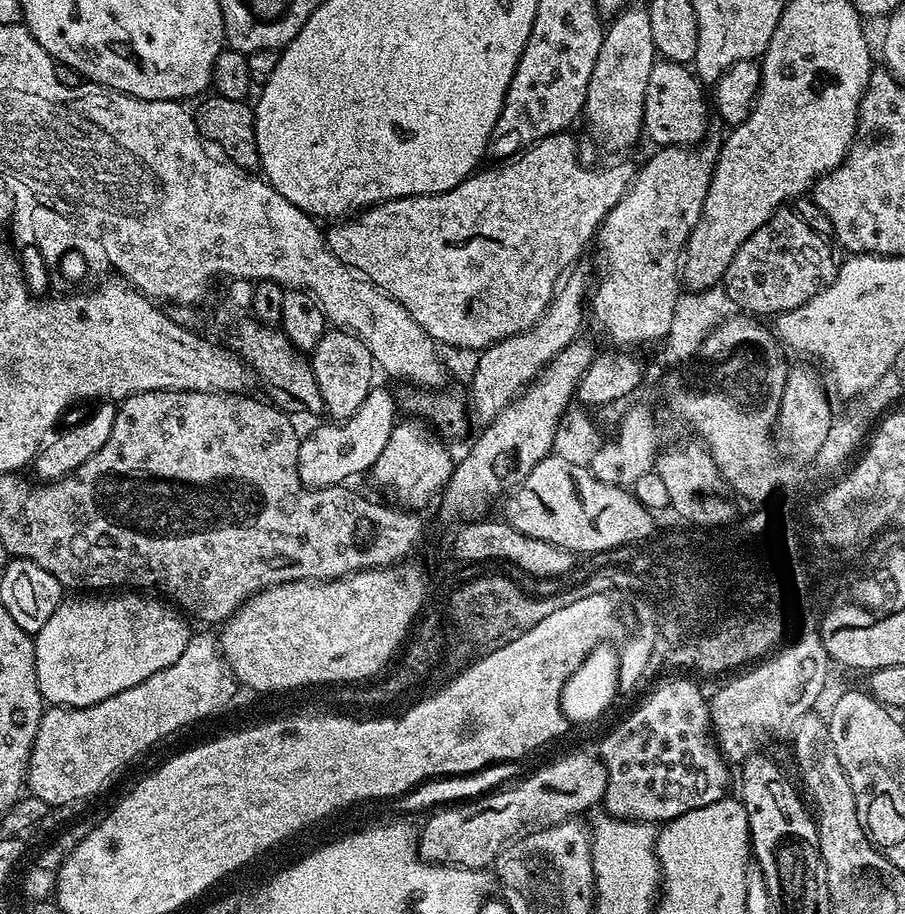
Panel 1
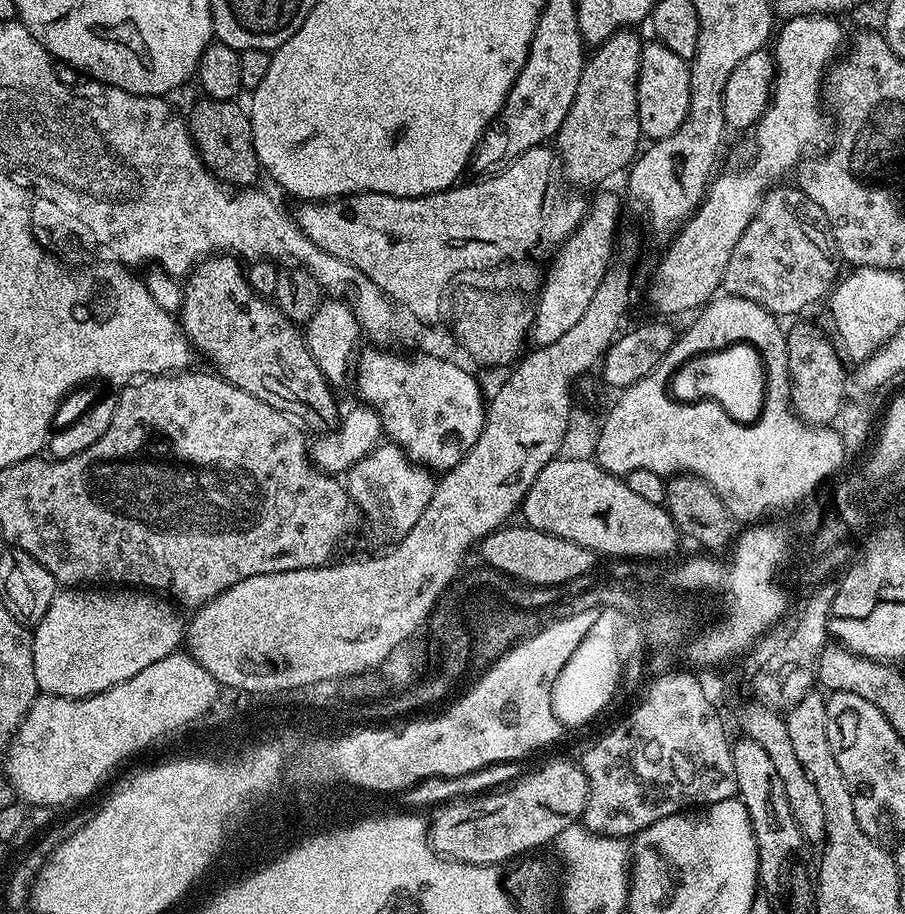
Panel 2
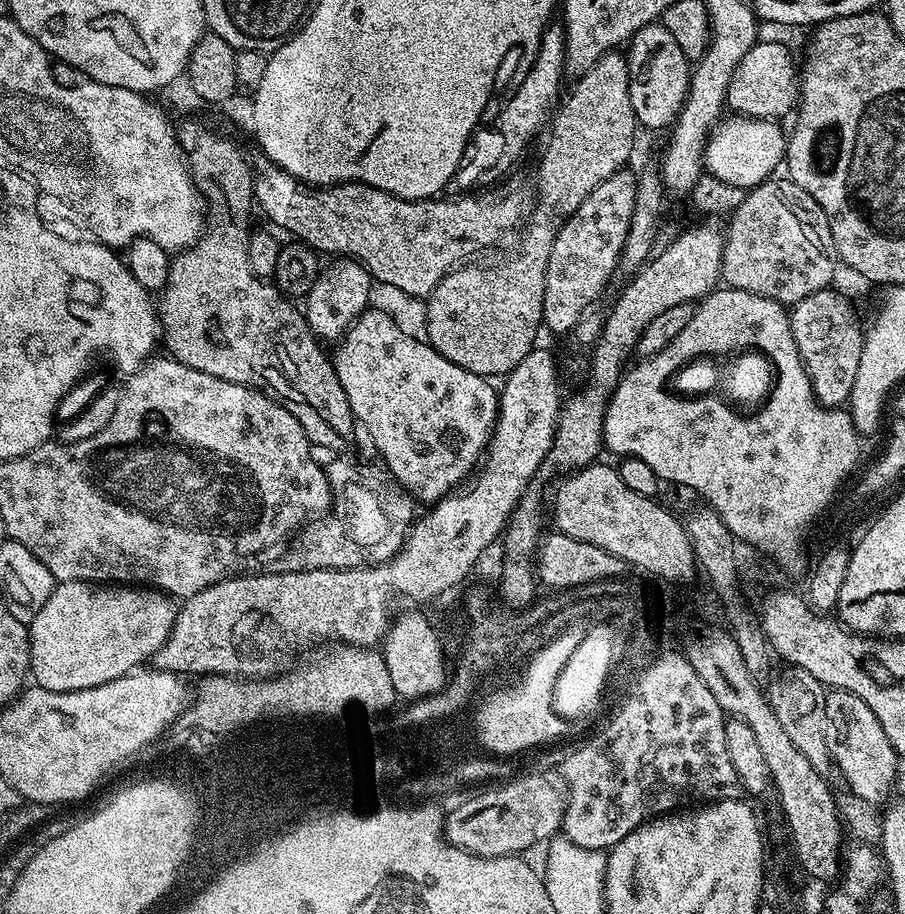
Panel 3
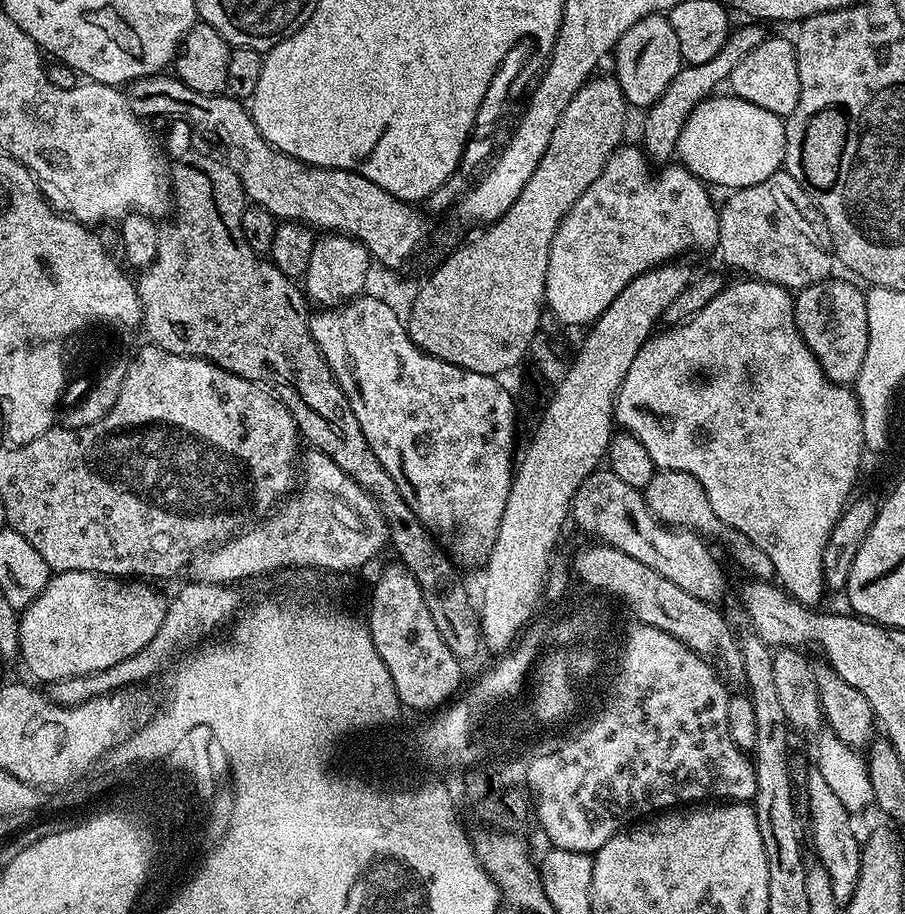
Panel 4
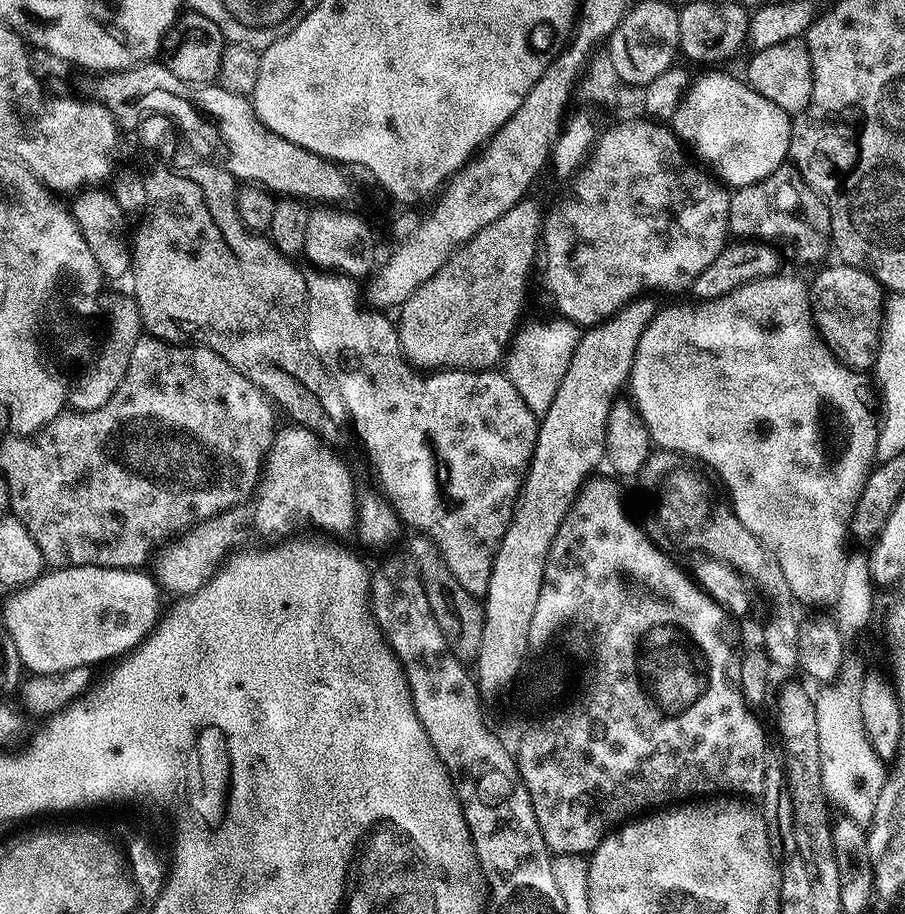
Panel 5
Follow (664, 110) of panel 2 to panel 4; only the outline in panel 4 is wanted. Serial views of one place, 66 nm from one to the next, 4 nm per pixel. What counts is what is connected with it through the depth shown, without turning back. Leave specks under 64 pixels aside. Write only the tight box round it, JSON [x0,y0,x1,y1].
[614,14,682,110]

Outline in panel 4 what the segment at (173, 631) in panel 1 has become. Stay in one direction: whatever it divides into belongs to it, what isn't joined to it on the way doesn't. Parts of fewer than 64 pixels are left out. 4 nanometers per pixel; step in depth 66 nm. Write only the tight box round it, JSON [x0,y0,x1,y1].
[19,572,168,682]

